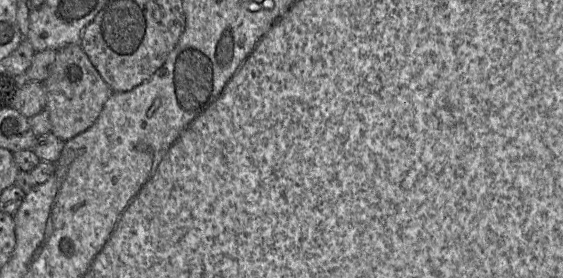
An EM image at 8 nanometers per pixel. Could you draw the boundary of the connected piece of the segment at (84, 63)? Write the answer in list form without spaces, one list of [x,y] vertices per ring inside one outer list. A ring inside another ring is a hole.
[[[79,43],[57,50],[55,61],[43,83],[51,132],[64,142],[91,127],[113,93]]]

